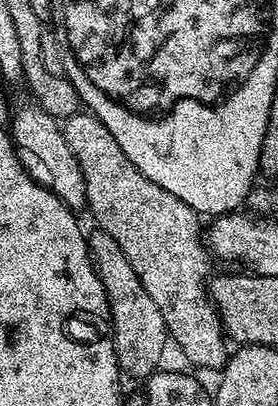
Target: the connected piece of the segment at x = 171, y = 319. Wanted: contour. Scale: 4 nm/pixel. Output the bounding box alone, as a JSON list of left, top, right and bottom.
[62,111,228,370]

